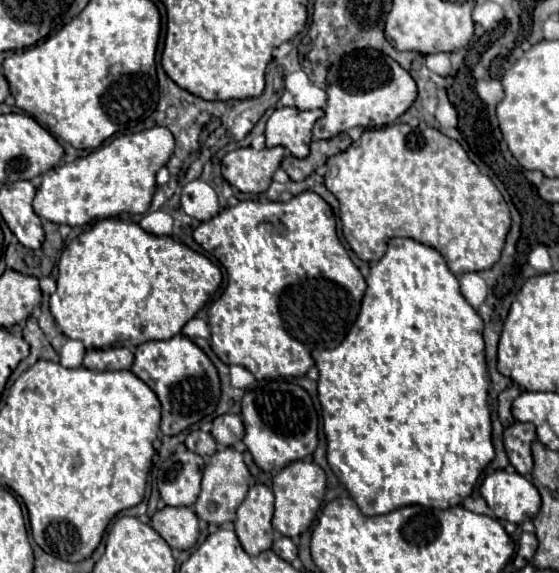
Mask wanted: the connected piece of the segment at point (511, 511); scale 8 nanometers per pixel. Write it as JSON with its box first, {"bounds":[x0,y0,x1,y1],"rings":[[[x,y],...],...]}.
{"bounds":[480,470,540,524],"rings":[[[496,470],[480,486],[482,498],[494,510],[496,518],[512,524],[532,520],[540,510],[540,494],[536,486],[518,472]]]}

